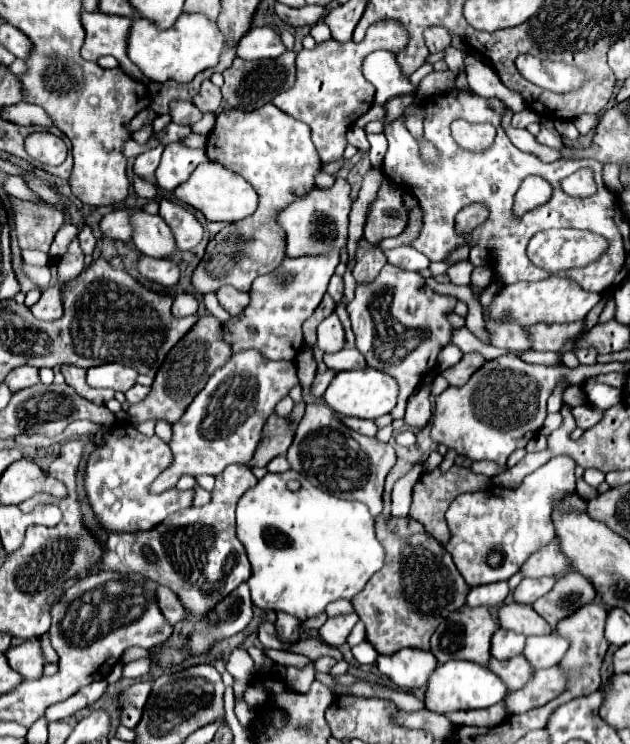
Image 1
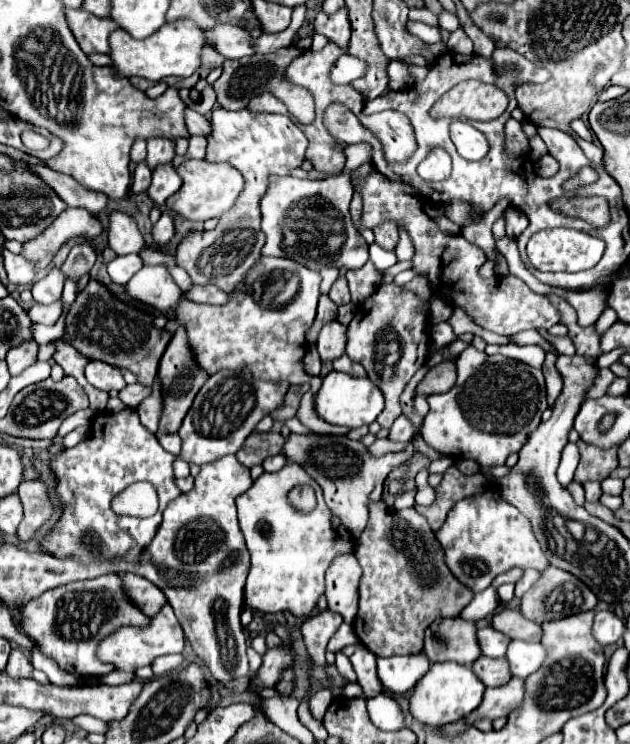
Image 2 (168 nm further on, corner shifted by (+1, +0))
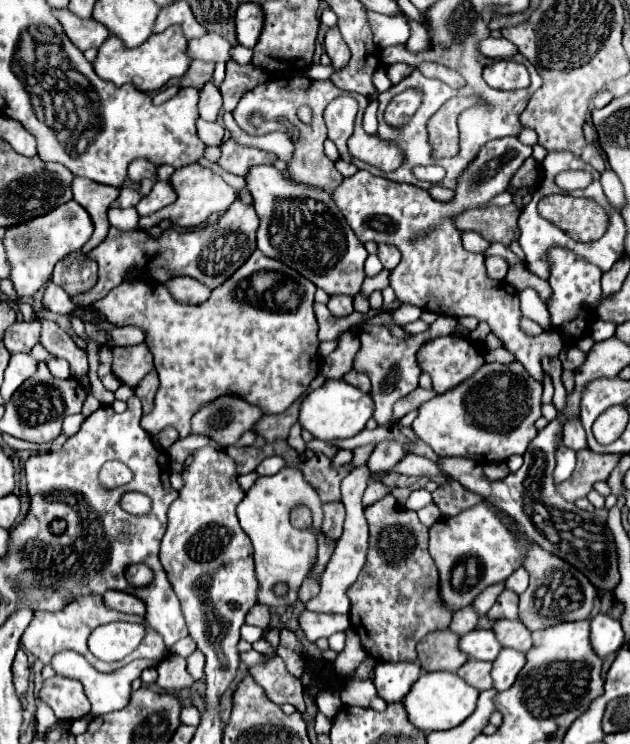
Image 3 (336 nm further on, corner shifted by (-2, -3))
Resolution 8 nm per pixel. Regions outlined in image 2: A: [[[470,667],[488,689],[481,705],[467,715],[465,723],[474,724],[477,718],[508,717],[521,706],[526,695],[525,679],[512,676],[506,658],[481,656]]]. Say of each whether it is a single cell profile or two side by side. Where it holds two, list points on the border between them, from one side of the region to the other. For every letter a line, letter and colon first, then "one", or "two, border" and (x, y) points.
A: two, border (512, 676), (505, 684), (488, 688)

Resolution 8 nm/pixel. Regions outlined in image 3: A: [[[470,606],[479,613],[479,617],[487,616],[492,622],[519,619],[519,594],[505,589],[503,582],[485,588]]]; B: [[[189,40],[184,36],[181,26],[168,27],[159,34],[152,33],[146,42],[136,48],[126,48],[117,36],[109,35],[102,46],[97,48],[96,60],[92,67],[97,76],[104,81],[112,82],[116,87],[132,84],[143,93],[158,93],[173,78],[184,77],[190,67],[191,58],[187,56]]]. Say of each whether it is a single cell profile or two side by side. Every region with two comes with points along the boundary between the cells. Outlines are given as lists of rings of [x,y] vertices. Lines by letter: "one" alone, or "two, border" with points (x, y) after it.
A: two, border (504, 588), (495, 599), (495, 602), (486, 611), (486, 615)
B: one

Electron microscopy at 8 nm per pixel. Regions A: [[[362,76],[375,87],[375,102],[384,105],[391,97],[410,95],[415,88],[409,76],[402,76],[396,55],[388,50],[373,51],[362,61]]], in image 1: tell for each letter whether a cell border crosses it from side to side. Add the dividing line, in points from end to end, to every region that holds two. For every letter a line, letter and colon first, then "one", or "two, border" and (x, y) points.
A: one

